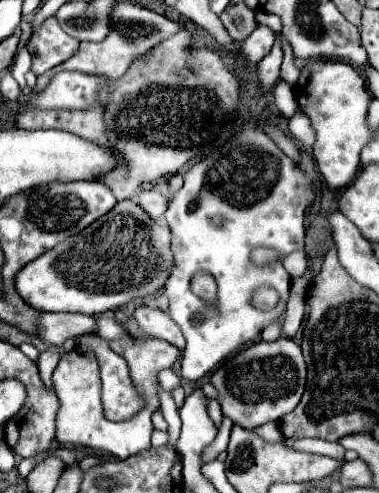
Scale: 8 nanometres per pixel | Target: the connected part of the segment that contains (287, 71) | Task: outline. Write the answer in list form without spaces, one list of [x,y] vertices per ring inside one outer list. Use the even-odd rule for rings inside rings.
[[[276,33],[276,35],[280,38],[282,42],[282,48],[283,48],[283,64],[281,64],[281,70],[279,70],[279,80],[283,80],[283,82],[287,82],[287,84],[295,84],[297,80],[299,80],[299,76],[301,76],[301,72],[299,72],[299,68],[295,66],[295,60],[294,54],[292,51],[292,48],[288,41],[279,33]]]

